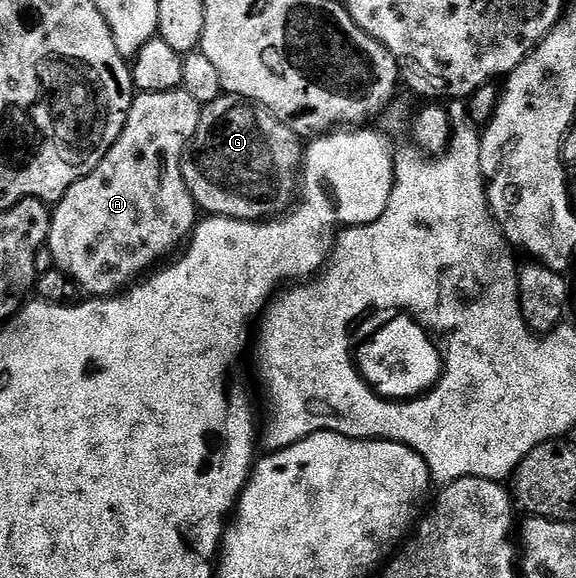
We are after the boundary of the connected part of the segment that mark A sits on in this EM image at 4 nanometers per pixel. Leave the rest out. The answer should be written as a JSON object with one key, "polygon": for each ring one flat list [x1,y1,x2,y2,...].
{"polygon":[[184,89,164,91,163,93,138,94,127,113,127,121,123,125,123,133,119,133,115,145,111,145,111,149,103,157,103,161,99,161,99,165,95,165,95,169,91,173,87,173,82,179,75,181,75,185,71,185,71,189,67,189,65,196,52,208,53,220,49,226,49,242,47,246,51,251,51,256,54,258,56,270,70,275,80,285,82,292,88,293,93,297,108,297,126,290,130,285,138,282,150,269,156,268,158,266,157,259,162,258,161,260,164,260,166,257,172,256,193,234,193,229,199,222,199,208,183,181,181,152,190,139,193,138,195,129,199,129,199,117,201,116,202,106,202,103,195,101,195,97,191,97,191,93,187,93]]}

